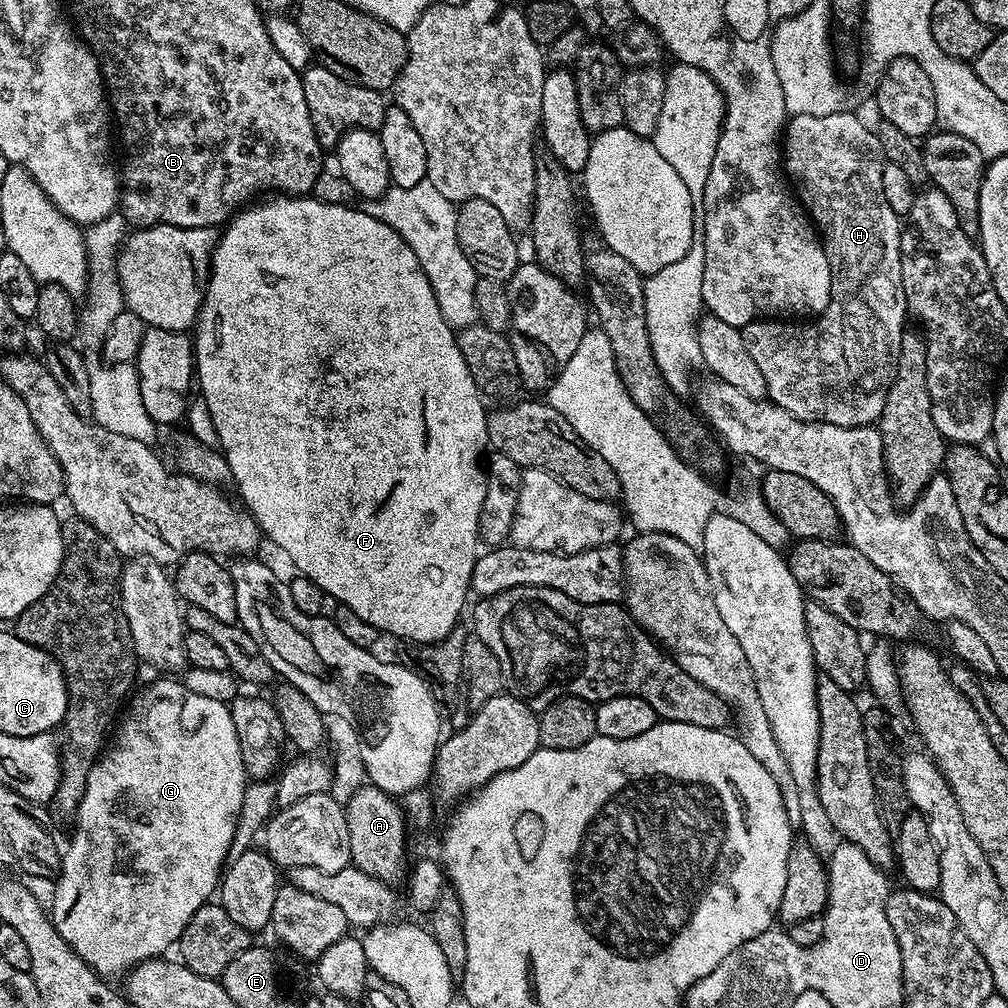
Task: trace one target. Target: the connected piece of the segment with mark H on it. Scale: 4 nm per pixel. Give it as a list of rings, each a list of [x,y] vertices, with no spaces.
[[[845,110],[842,112],[835,112],[834,114],[826,114],[825,116],[815,116],[814,114],[802,114],[801,116],[793,116],[787,121],[786,127],[782,133],[782,168],[786,173],[787,179],[790,181],[791,187],[794,189],[795,195],[798,197],[801,204],[804,205],[804,211],[808,213],[813,224],[816,225],[821,233],[821,239],[824,242],[824,249],[826,250],[826,258],[832,267],[832,297],[826,306],[826,310],[815,317],[811,322],[785,322],[780,318],[761,318],[750,322],[743,328],[744,341],[746,342],[746,350],[750,350],[750,358],[754,358],[754,366],[758,366],[758,370],[762,370],[762,378],[766,378],[766,390],[768,391],[767,399],[771,403],[778,405],[782,410],[786,410],[790,414],[794,414],[794,418],[805,420],[806,422],[818,422],[819,424],[833,424],[834,426],[846,426],[847,428],[863,428],[871,425],[873,422],[879,421],[882,414],[882,406],[886,406],[886,398],[888,391],[892,385],[892,379],[896,373],[898,366],[898,354],[902,346],[902,338],[906,331],[904,325],[904,316],[908,312],[908,302],[904,299],[904,287],[902,286],[902,270],[900,269],[900,233],[902,231],[901,217],[894,214],[894,210],[890,210],[890,206],[886,203],[886,194],[882,194],[882,170],[885,166],[884,151],[882,150],[882,142],[879,135],[875,131],[872,132],[859,120],[858,117],[852,113],[852,110]]]

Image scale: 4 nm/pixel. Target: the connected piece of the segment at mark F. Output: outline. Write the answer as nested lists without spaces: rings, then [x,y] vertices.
[[[276,194],[276,195],[273,195],[273,196],[272,196],[272,197],[271,197],[271,198],[272,198],[272,199],[273,199],[273,200],[264,200],[264,201],[262,201],[262,202],[261,202],[261,204],[256,204],[256,203],[257,203],[257,202],[252,202],[252,203],[249,203],[249,204],[248,204],[248,205],[247,205],[247,207],[245,207],[245,208],[244,208],[244,209],[243,209],[243,210],[240,210],[240,211],[237,211],[237,212],[236,212],[236,213],[235,213],[235,215],[233,215],[233,217],[232,217],[232,219],[231,219],[231,220],[229,220],[229,221],[227,221],[227,224],[226,224],[226,227],[225,227],[225,228],[224,228],[224,229],[223,229],[223,231],[224,231],[224,230],[225,230],[225,232],[223,232],[223,231],[221,231],[221,232],[220,232],[220,233],[219,233],[219,236],[218,236],[218,239],[217,239],[217,242],[216,242],[216,248],[215,248],[215,249],[214,249],[214,250],[213,250],[213,251],[212,251],[212,262],[211,262],[211,265],[210,265],[210,267],[209,267],[209,269],[208,269],[208,282],[207,282],[207,284],[205,284],[205,285],[204,285],[204,301],[203,301],[203,302],[202,302],[202,304],[201,304],[201,306],[200,306],[200,313],[198,313],[198,314],[197,314],[197,315],[196,315],[196,322],[195,322],[195,325],[194,325],[194,376],[195,376],[195,379],[196,379],[196,380],[197,380],[197,381],[198,381],[198,388],[199,388],[199,384],[200,384],[200,396],[201,396],[201,398],[202,398],[202,399],[204,399],[204,408],[205,408],[205,410],[206,410],[206,411],[208,411],[208,420],[209,420],[209,422],[210,422],[210,423],[212,423],[212,428],[213,428],[213,430],[214,430],[214,431],[216,431],[216,436],[217,436],[217,438],[218,438],[218,439],[220,439],[220,444],[219,444],[219,443],[218,443],[218,448],[219,448],[219,451],[221,451],[221,452],[223,452],[223,454],[224,454],[224,457],[225,457],[225,458],[226,458],[226,462],[227,462],[227,463],[228,463],[228,465],[229,465],[229,466],[230,466],[230,470],[231,470],[231,471],[232,471],[232,484],[233,484],[233,485],[234,485],[234,488],[237,488],[237,490],[238,490],[238,491],[240,491],[240,496],[241,496],[241,497],[240,497],[240,496],[239,496],[239,499],[240,499],[240,500],[241,500],[241,501],[242,501],[242,504],[243,504],[243,507],[244,507],[244,508],[245,508],[245,509],[247,509],[247,511],[249,511],[249,512],[251,512],[251,514],[252,514],[252,516],[253,516],[253,517],[254,517],[254,519],[256,519],[256,525],[258,525],[258,526],[259,526],[259,527],[260,527],[260,531],[261,531],[261,533],[263,533],[263,535],[264,535],[264,536],[265,536],[265,537],[267,537],[267,539],[268,539],[268,536],[269,536],[269,538],[270,538],[270,539],[272,539],[272,540],[273,540],[273,542],[274,542],[274,543],[276,543],[276,544],[277,544],[277,546],[278,546],[278,547],[280,547],[280,548],[281,548],[281,550],[282,550],[282,551],[284,551],[284,552],[285,552],[285,554],[286,554],[286,555],[288,555],[288,560],[289,560],[289,562],[290,562],[290,563],[292,563],[292,564],[293,564],[293,566],[294,566],[294,567],[296,567],[296,569],[295,569],[295,571],[296,571],[296,572],[297,572],[297,573],[299,573],[299,575],[301,575],[301,576],[305,576],[305,577],[306,577],[306,578],[310,578],[310,582],[314,582],[314,583],[315,583],[315,584],[317,584],[317,585],[318,585],[318,587],[319,587],[319,588],[321,588],[321,589],[322,589],[322,590],[323,590],[323,592],[324,592],[324,594],[325,594],[325,597],[328,597],[328,598],[331,598],[331,599],[332,599],[332,596],[333,596],[333,598],[334,598],[334,599],[333,599],[333,601],[335,601],[335,603],[336,603],[336,604],[345,604],[345,605],[346,605],[346,607],[347,607],[347,608],[349,608],[349,609],[350,609],[350,610],[354,610],[354,614],[358,614],[358,618],[366,618],[366,622],[370,622],[370,623],[371,623],[371,624],[373,624],[373,626],[375,626],[375,627],[376,627],[376,628],[377,628],[377,629],[378,629],[378,630],[379,630],[379,631],[380,631],[380,633],[382,633],[382,634],[387,634],[387,635],[388,635],[388,632],[389,632],[389,634],[390,634],[390,635],[392,635],[392,636],[400,636],[400,637],[396,637],[396,638],[399,638],[399,639],[400,639],[400,640],[401,640],[401,641],[404,641],[404,642],[411,642],[411,643],[413,643],[413,644],[433,644],[433,643],[434,643],[434,642],[438,642],[438,641],[439,641],[439,640],[447,640],[447,639],[448,639],[448,636],[449,636],[449,635],[450,635],[450,633],[452,633],[452,632],[454,632],[454,631],[457,631],[457,628],[458,628],[458,625],[459,625],[459,624],[456,624],[456,623],[458,623],[458,622],[459,622],[459,620],[460,620],[460,611],[462,611],[462,610],[463,610],[463,608],[464,608],[464,599],[466,599],[466,598],[467,598],[467,596],[470,596],[470,585],[471,585],[471,582],[472,582],[472,575],[473,575],[473,574],[474,574],[474,562],[475,562],[475,561],[476,561],[476,558],[477,558],[477,555],[478,555],[478,541],[479,541],[479,538],[480,538],[480,535],[479,535],[479,534],[478,534],[478,514],[482,514],[482,502],[483,502],[483,500],[484,500],[484,499],[486,499],[486,482],[487,482],[487,481],[488,481],[488,473],[487,473],[487,471],[486,471],[486,468],[485,468],[485,465],[484,465],[484,464],[483,464],[483,463],[482,463],[482,461],[483,461],[483,460],[484,460],[484,459],[485,459],[485,456],[486,456],[486,453],[487,453],[487,452],[488,452],[488,451],[489,451],[489,448],[490,448],[490,445],[489,445],[489,442],[488,442],[488,412],[487,412],[487,411],[486,411],[486,407],[485,407],[485,408],[484,408],[484,404],[485,404],[485,401],[484,401],[484,400],[483,400],[483,399],[482,399],[482,397],[481,397],[481,395],[480,395],[480,391],[479,391],[479,390],[478,390],[478,386],[477,386],[477,385],[476,385],[476,383],[475,383],[475,382],[474,382],[474,378],[470,378],[470,370],[466,370],[466,358],[462,358],[462,350],[458,350],[458,346],[457,346],[457,345],[456,345],[456,332],[455,332],[455,331],[454,331],[454,329],[452,329],[452,327],[450,327],[450,326],[449,326],[449,325],[448,325],[448,323],[447,323],[447,322],[446,322],[446,318],[442,318],[442,310],[438,310],[438,298],[434,298],[434,290],[430,290],[430,278],[426,278],[426,274],[425,274],[425,273],[424,273],[424,271],[423,271],[423,270],[422,270],[422,266],[421,266],[421,265],[420,265],[420,263],[419,263],[419,262],[418,262],[418,258],[417,258],[417,257],[416,257],[416,255],[415,255],[415,254],[414,254],[414,250],[410,250],[410,246],[406,246],[406,242],[405,242],[405,241],[404,241],[404,240],[403,240],[403,238],[402,238],[402,237],[400,237],[400,235],[399,235],[399,234],[397,234],[397,232],[395,232],[395,230],[394,230],[394,229],[392,229],[392,228],[391,228],[391,227],[390,227],[390,226],[386,226],[386,222],[378,222],[378,218],[370,218],[370,214],[366,214],[366,213],[365,213],[365,212],[362,212],[362,211],[360,211],[360,209],[359,209],[359,207],[356,207],[356,206],[349,206],[349,205],[347,205],[347,204],[343,204],[343,205],[342,205],[342,206],[334,206],[334,205],[333,205],[333,204],[331,204],[331,203],[330,203],[330,202],[322,202],[322,201],[321,201],[321,200],[318,200],[318,199],[316,199],[316,197],[315,197],[315,196],[313,196],[313,195],[311,195],[311,194],[305,194],[305,195],[303,195],[303,196],[290,196],[290,195],[287,195],[287,194]]]

